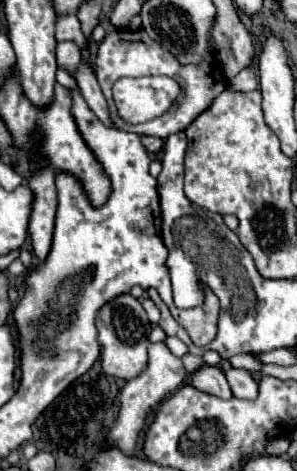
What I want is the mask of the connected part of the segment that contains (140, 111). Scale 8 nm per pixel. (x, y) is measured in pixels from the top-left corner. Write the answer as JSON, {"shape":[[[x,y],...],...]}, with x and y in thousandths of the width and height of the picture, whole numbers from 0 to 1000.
{"shape":[[[559,159],[411,163],[377,185],[397,244],[438,265],[492,261],[552,244],[599,202],[606,180]]]}

